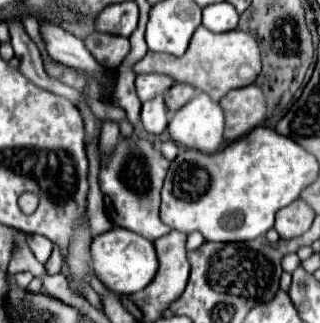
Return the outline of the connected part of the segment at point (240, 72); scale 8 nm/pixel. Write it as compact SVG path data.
M201 25L193 33L185 55L173 57L173 55L165 55L165 53L147 51L147 55L135 63L133 71L135 73L169 75L175 83L187 83L187 85L195 87L197 91L207 93L213 101L219 101L231 89L247 87L257 79L257 75L261 71L261 55L259 55L257 41L249 33L233 29L233 31L215 35Z

